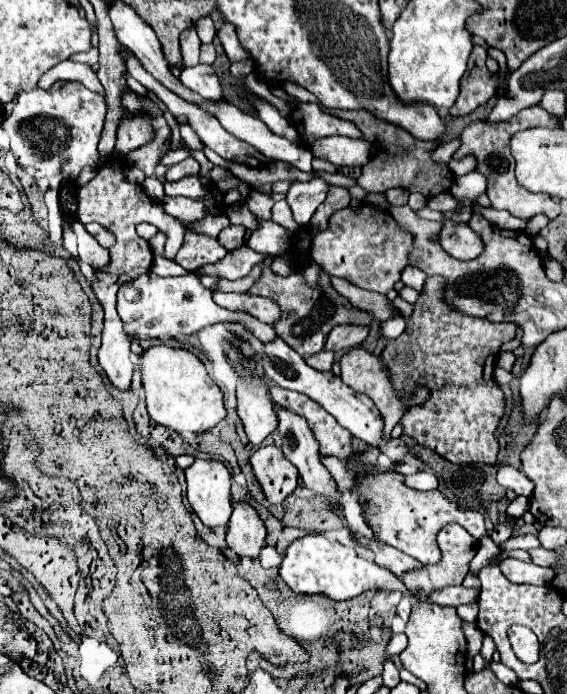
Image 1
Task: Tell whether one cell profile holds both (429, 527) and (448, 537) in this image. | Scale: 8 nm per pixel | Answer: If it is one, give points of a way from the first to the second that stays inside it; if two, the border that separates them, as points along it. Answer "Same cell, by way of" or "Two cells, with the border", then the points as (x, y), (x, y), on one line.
Two cells, with the border (424, 565), (435, 565), (441, 561), (442, 556), (437, 544), (437, 536), (440, 529), (446, 528), (449, 524), (462, 526), (478, 541)

